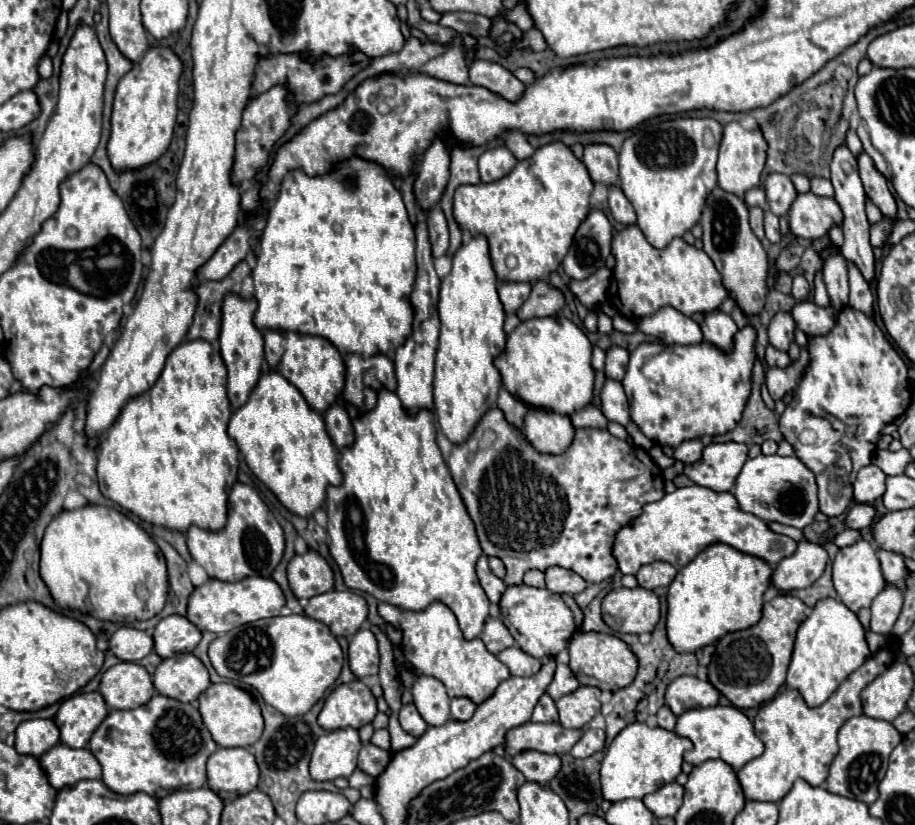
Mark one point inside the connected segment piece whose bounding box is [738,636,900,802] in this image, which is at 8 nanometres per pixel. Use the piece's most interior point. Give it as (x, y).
(800, 741)

